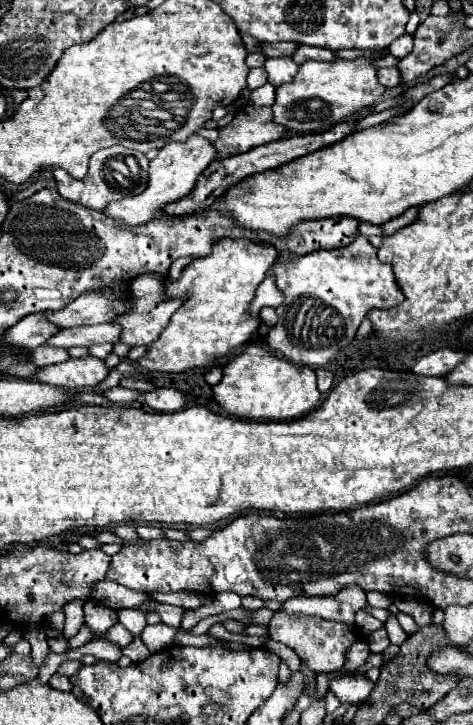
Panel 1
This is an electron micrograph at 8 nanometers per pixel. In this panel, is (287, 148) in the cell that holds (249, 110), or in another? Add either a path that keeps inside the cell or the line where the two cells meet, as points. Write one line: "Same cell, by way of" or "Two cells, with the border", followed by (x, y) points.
Two cells, with the border (218, 157), (226, 158), (238, 153), (245, 153), (260, 145), (279, 141), (289, 134)

